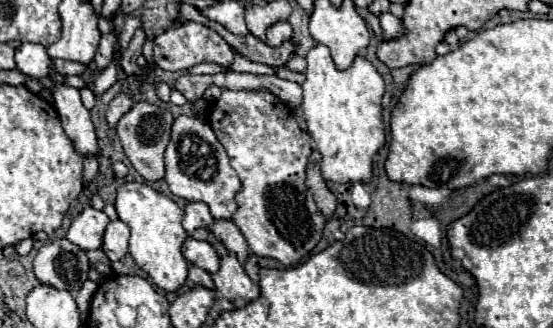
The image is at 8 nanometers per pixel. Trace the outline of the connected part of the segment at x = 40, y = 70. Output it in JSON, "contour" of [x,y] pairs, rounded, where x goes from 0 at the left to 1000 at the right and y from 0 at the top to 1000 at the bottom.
{"contour":[[[40,131],[29,149],[29,204],[54,235],[80,235],[90,223],[94,180],[83,162],[83,143],[72,131]]]}

